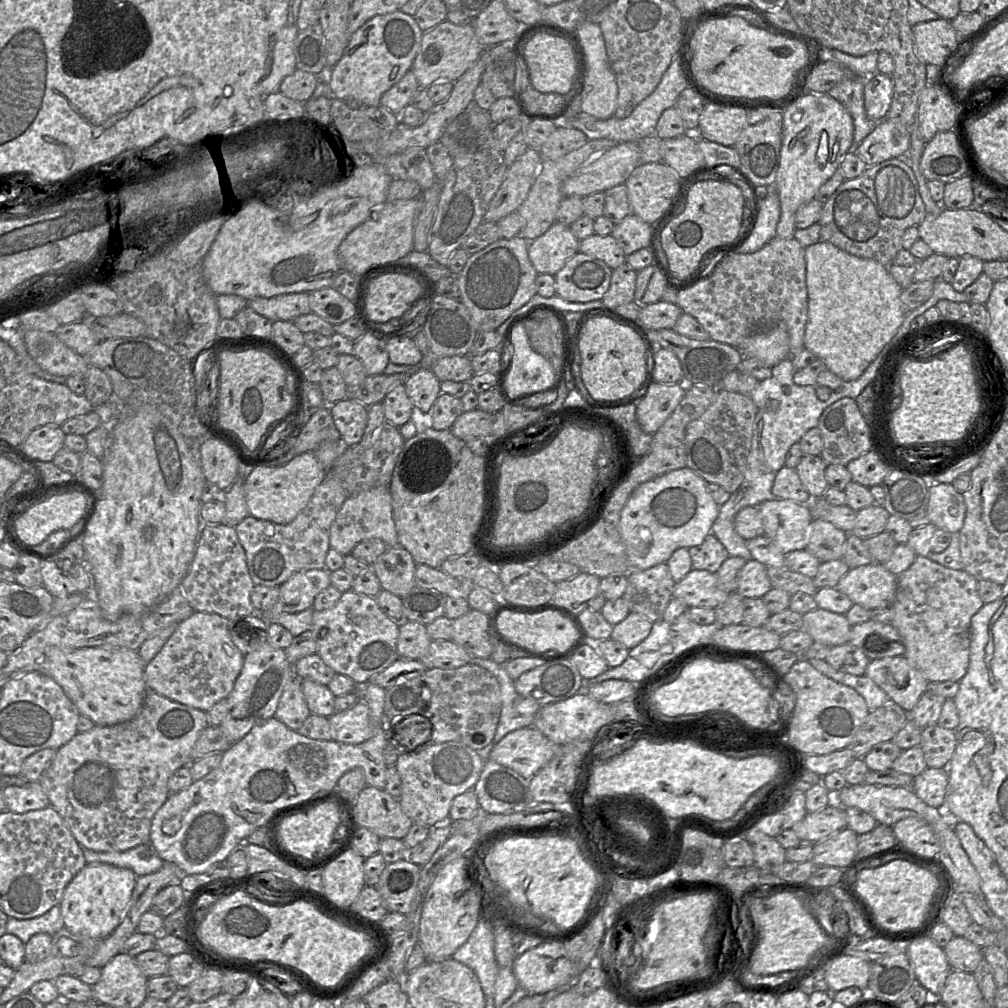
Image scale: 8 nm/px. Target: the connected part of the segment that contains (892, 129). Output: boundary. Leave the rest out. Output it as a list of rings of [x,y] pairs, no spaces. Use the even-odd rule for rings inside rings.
[[[900,119],[881,121],[854,151],[867,166],[897,157],[905,157],[910,146],[910,133]]]

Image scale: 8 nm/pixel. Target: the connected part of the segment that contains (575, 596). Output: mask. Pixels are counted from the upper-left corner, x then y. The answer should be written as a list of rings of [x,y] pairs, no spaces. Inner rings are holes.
[[[579,572],[568,580],[556,583],[556,591],[552,600],[576,615],[584,609],[600,611],[606,599],[600,592],[599,584],[598,576]]]

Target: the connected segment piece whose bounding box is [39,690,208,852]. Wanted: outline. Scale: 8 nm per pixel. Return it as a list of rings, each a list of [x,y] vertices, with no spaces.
[[[148,690],[134,718],[112,726],[95,725],[86,732],[78,732],[59,748],[39,782],[50,806],[64,820],[81,847],[95,852],[123,852],[150,843],[153,816],[169,796],[168,779],[177,769],[194,762],[192,749],[207,726],[206,712]]]

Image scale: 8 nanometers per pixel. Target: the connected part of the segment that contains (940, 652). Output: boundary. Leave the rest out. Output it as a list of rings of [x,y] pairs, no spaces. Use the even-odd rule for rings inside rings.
[[[916,556],[913,564],[897,575],[897,591],[893,605],[893,627],[905,645],[904,657],[929,682],[960,682],[970,661],[971,619],[984,605],[978,593],[978,580],[964,570],[944,567],[925,556]]]

